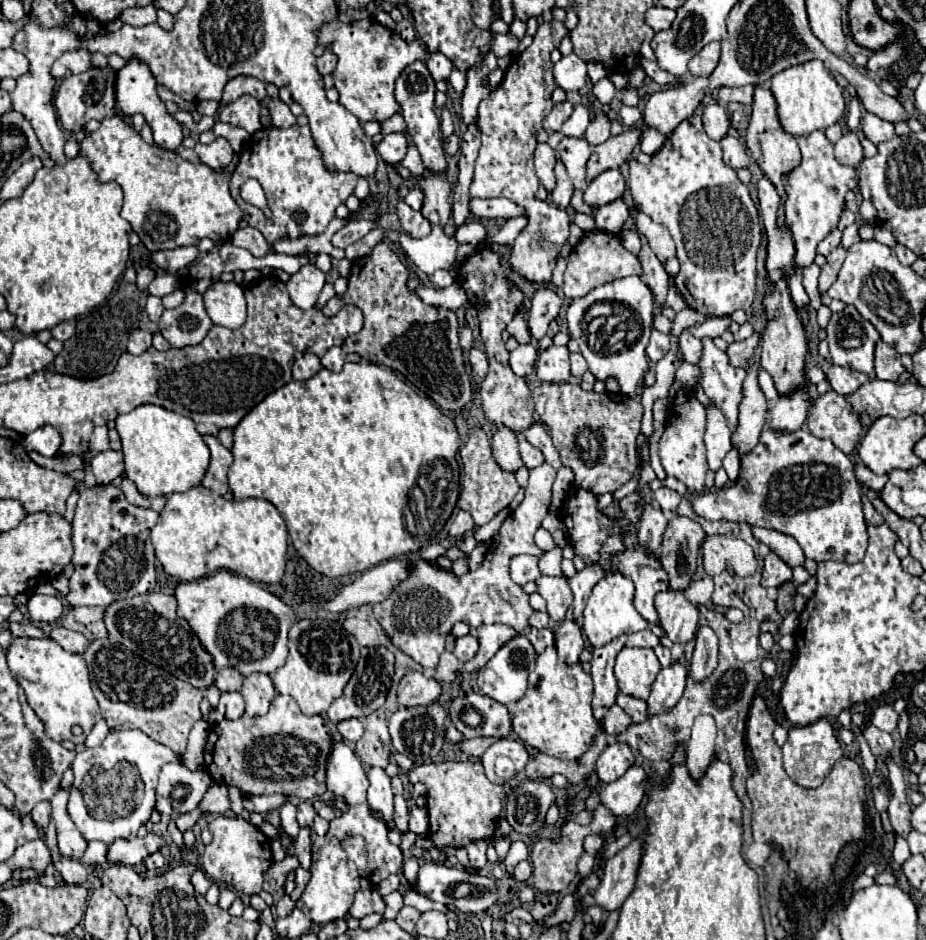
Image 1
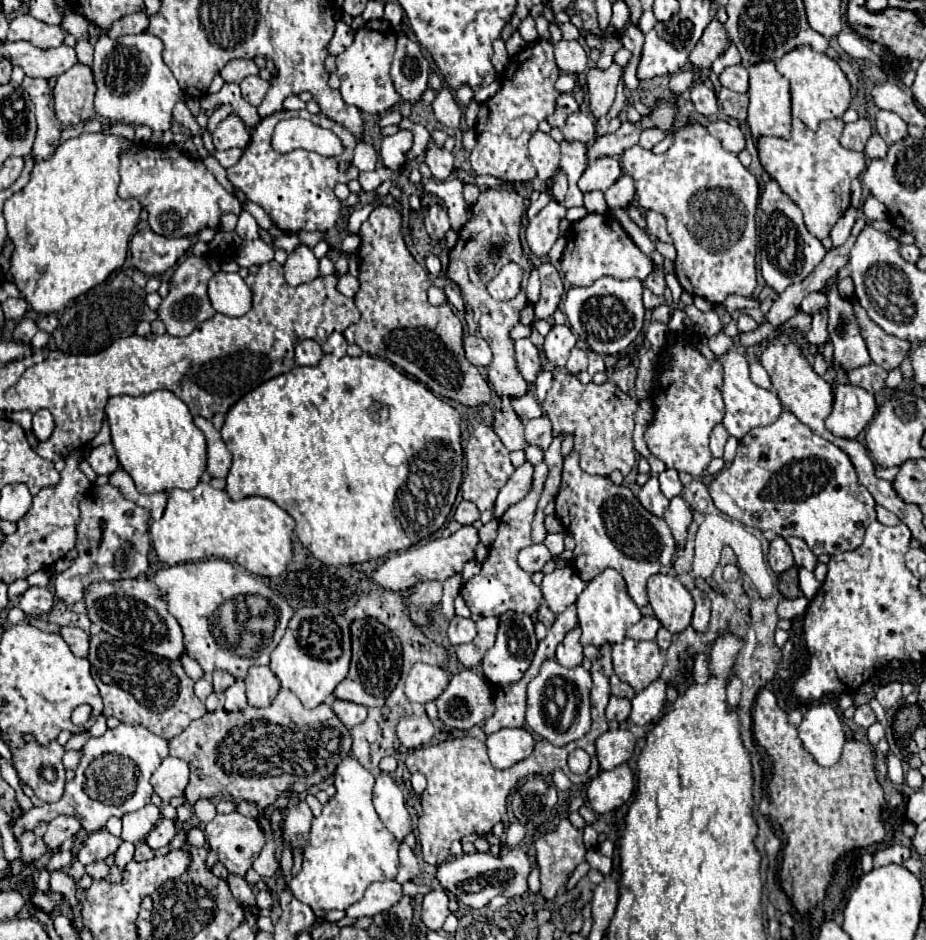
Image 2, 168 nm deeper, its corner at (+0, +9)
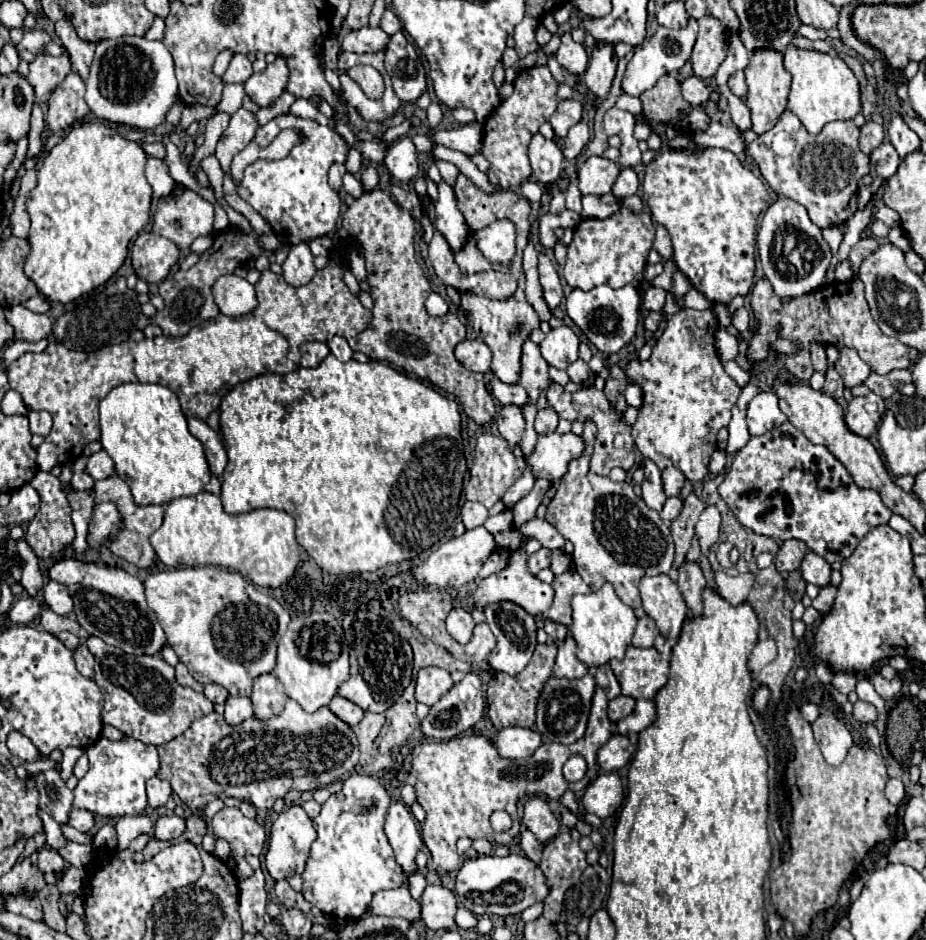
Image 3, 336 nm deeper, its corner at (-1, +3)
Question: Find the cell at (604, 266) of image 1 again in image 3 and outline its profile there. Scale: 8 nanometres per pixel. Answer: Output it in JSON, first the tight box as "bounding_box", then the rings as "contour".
{"bounding_box":[562,205,656,291],"contour":[[[620,205],[620,209],[606,219],[582,219],[568,245],[568,259],[562,271],[566,283],[582,291],[590,291],[598,285],[610,285],[612,289],[644,285],[644,267],[654,243],[654,233],[656,229],[650,213],[634,213],[626,205]]]}

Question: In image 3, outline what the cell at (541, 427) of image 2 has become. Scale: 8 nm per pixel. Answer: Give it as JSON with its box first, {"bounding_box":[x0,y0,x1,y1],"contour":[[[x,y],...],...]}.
{"bounding_box":[536,407,558,433],"contour":[[[544,407],[538,411],[538,415],[536,415],[536,431],[538,433],[556,431],[556,425],[558,425],[558,415],[552,407]]]}

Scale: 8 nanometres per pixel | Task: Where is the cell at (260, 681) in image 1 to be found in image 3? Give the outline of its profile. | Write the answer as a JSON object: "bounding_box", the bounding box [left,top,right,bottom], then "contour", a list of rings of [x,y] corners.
{"bounding_box":[252,673,288,719],"contour":[[[264,673],[254,679],[252,703],[254,703],[254,715],[258,719],[270,719],[282,713],[286,699],[288,697],[284,693],[284,687],[274,675]]]}

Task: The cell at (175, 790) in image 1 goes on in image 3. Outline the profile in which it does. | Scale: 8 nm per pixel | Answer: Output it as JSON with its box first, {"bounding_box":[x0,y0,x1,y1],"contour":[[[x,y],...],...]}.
{"bounding_box":[146,777,172,809],"contour":[[[150,777],[148,779],[148,785],[146,785],[146,797],[148,797],[148,805],[152,809],[158,809],[158,807],[164,807],[166,801],[170,799],[172,795],[172,789],[166,781],[158,779],[158,777]]]}

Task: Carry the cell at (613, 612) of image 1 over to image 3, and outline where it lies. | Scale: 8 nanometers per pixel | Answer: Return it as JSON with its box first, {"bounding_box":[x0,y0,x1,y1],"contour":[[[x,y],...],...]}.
{"bounding_box":[572,583,636,667],"contour":[[[606,583],[602,589],[572,597],[572,637],[576,641],[576,657],[584,661],[588,667],[600,667],[610,659],[622,659],[632,635],[636,631],[636,615],[632,607],[624,605],[614,587]]]}

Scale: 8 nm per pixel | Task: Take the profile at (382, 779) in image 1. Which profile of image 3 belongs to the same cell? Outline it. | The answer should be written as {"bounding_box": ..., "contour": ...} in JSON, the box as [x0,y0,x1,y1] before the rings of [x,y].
{"bounding_box":[386,801,426,899],"contour":[[[394,801],[388,809],[386,817],[386,835],[394,849],[396,863],[402,867],[406,875],[406,885],[414,899],[422,897],[426,887],[426,879],[416,865],[416,853],[422,849],[422,837],[416,827],[416,819],[410,809],[398,801]]]}

